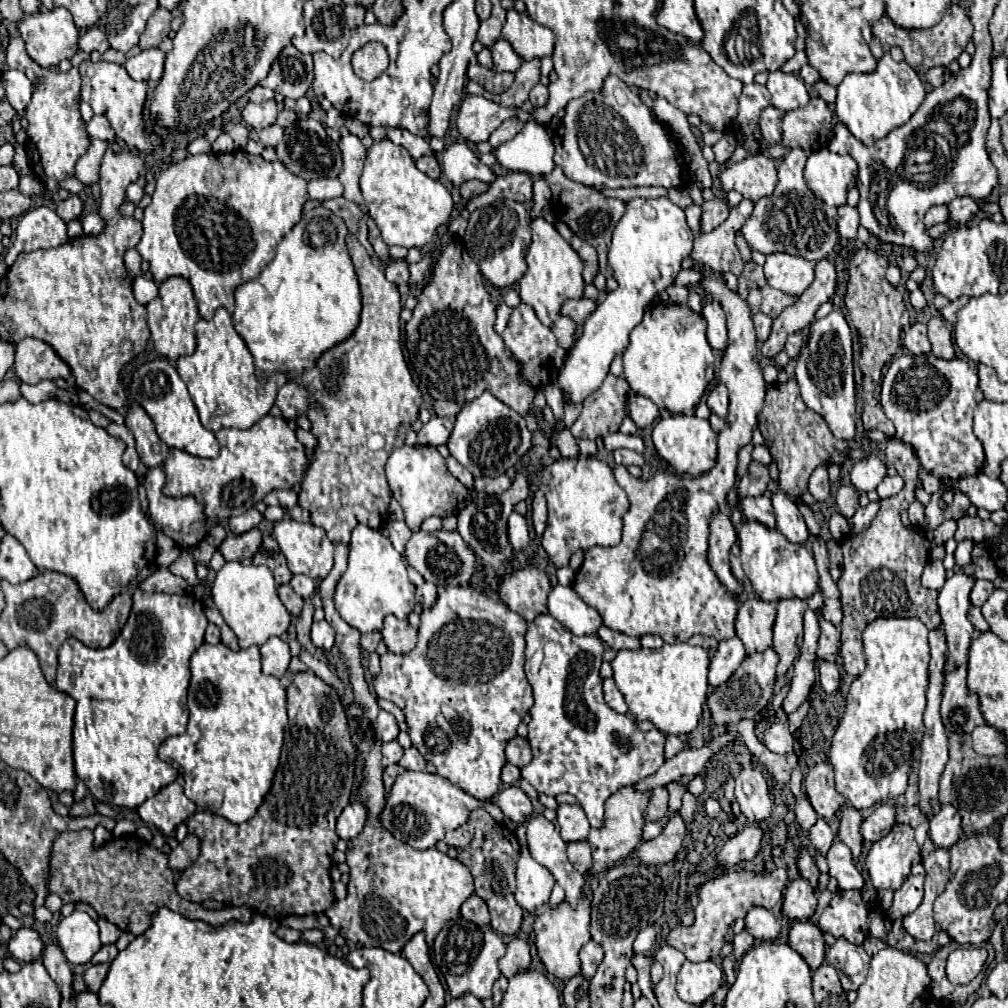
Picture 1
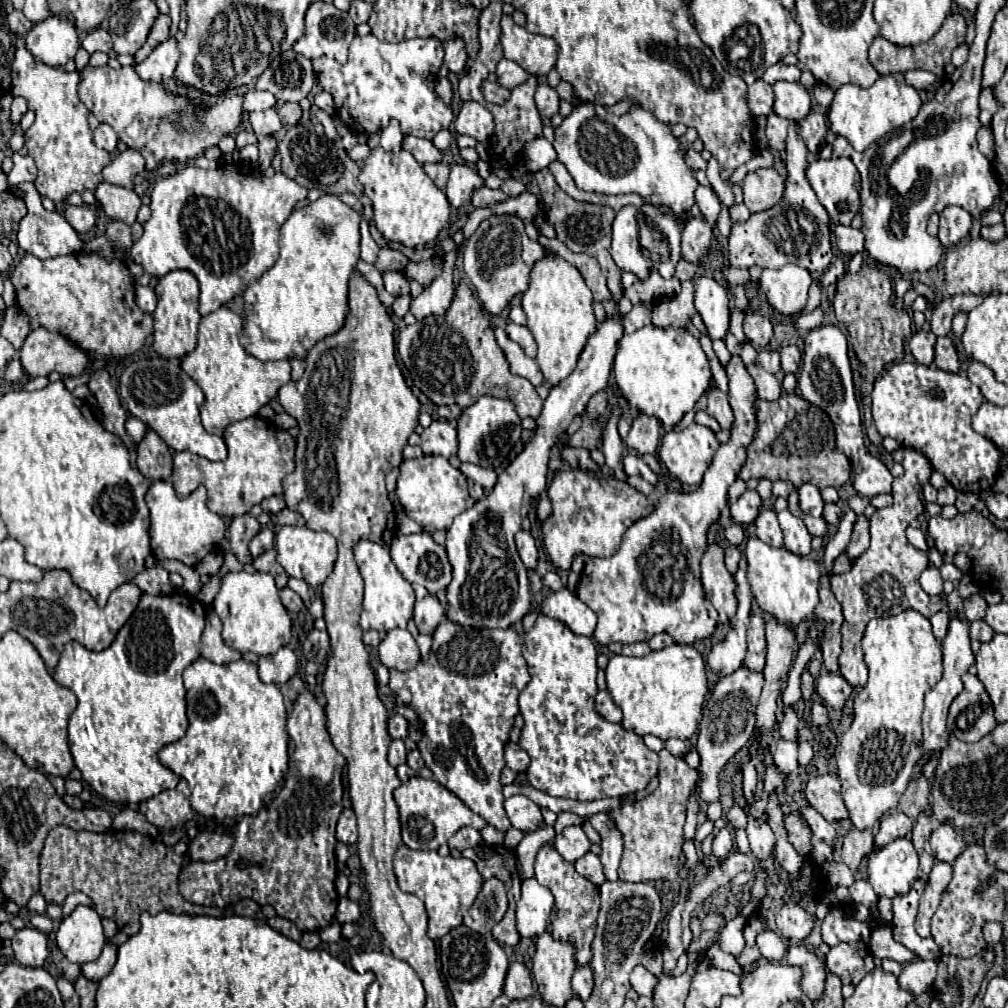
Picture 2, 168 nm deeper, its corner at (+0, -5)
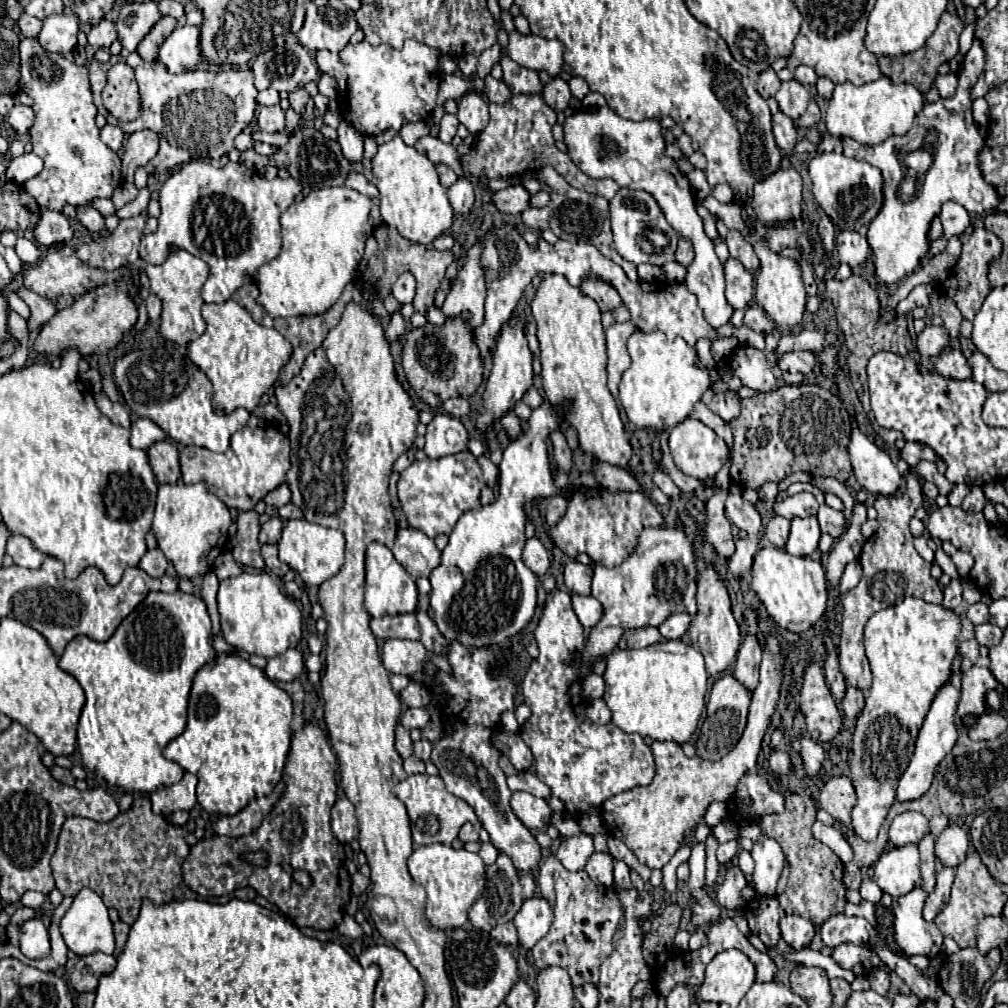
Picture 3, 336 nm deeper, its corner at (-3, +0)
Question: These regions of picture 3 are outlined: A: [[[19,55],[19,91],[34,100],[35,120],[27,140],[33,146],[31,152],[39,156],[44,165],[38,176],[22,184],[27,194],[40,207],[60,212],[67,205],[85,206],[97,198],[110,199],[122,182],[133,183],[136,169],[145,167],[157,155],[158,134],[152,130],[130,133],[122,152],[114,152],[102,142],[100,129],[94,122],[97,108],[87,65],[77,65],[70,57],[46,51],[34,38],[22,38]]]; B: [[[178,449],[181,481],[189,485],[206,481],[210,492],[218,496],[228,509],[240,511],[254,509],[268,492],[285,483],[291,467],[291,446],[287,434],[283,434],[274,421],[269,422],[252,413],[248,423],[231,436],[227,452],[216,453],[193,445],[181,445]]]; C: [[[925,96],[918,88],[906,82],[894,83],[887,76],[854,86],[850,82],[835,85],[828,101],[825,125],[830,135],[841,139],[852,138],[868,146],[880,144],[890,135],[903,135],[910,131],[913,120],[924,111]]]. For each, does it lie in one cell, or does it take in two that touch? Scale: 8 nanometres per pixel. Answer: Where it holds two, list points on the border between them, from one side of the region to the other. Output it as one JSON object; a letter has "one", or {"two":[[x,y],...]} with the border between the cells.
{"A":{"two":[[120,153],[120,179],[122,181]]},"B":"one","C":"one"}

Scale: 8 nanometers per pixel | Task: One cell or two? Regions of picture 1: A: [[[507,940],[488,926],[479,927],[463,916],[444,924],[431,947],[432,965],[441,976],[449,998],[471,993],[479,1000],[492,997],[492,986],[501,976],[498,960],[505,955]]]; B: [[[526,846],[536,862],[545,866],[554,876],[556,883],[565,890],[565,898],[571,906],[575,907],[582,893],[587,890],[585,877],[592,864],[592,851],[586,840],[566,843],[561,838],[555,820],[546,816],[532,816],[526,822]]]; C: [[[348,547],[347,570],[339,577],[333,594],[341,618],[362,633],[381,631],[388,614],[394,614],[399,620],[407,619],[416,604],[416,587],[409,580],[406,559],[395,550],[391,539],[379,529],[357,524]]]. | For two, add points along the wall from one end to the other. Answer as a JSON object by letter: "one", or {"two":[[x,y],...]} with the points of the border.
{"A":"one","B":{"two":[[567,843],[565,852],[568,861],[584,875]]},"C":"one"}

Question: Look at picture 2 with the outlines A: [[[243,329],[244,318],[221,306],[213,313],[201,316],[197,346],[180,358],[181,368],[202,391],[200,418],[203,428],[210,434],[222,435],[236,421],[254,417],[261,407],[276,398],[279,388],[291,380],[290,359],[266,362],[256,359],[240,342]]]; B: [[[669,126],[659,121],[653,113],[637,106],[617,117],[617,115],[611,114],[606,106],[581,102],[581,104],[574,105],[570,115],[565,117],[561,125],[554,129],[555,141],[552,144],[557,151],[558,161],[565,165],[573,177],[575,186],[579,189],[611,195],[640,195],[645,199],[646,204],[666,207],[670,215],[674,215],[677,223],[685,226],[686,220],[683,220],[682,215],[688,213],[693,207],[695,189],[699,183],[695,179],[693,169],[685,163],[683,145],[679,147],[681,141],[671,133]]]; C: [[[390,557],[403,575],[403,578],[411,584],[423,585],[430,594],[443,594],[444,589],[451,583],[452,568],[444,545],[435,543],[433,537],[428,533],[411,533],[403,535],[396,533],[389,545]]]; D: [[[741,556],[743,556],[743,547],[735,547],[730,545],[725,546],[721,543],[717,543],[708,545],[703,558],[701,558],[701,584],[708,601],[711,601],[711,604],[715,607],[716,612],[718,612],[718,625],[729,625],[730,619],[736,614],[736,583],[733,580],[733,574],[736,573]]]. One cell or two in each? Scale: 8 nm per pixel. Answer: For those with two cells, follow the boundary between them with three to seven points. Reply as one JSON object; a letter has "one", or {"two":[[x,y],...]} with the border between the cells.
{"A":"one","B":"one","C":"one","D":{"two":[[725,546],[723,548],[723,562],[724,566],[732,574]]}}

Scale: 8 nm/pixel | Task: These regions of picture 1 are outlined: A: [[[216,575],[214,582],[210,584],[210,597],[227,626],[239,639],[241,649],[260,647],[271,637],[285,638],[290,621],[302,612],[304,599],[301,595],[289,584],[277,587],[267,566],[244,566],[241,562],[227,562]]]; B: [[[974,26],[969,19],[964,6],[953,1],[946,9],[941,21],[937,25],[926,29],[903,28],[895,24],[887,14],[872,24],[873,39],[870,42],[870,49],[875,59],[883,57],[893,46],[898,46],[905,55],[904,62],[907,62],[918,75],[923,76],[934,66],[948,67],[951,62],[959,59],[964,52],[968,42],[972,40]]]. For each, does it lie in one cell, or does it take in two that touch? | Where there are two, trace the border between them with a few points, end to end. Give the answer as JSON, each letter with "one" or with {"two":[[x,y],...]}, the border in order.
{"A":{"two":[[278,587],[278,598],[293,619]]},"B":"one"}

